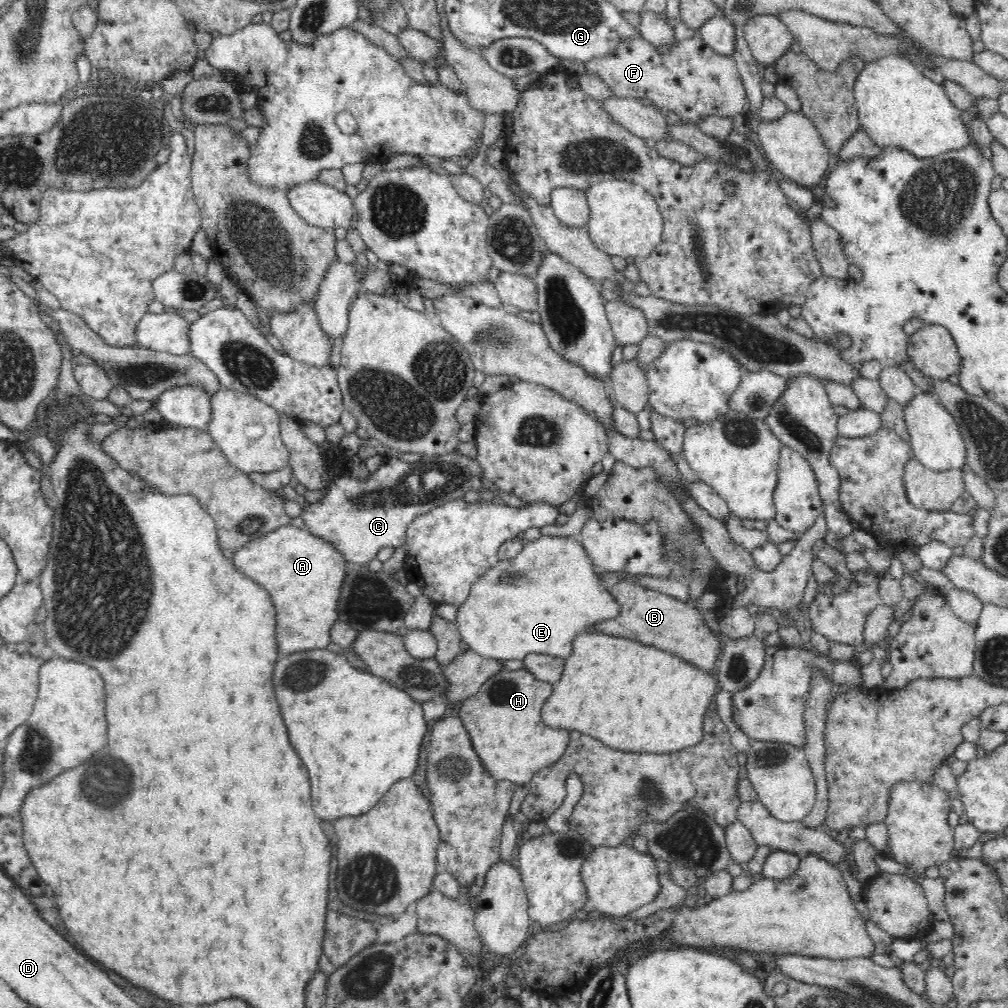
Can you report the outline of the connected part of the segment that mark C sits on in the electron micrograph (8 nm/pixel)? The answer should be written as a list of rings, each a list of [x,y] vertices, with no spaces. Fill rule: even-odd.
[[[453,451],[452,453],[446,455],[440,455],[435,459],[423,459],[416,463],[408,463],[405,461],[401,461],[400,458],[393,459],[384,459],[383,463],[377,468],[375,472],[372,472],[368,475],[368,478],[362,482],[362,480],[356,479],[356,477],[351,476],[350,474],[338,475],[331,480],[331,485],[327,488],[327,493],[314,503],[306,503],[303,506],[302,519],[304,520],[305,529],[307,529],[310,533],[314,534],[314,536],[318,537],[318,539],[322,539],[322,541],[326,540],[326,542],[330,543],[332,547],[336,548],[336,551],[344,557],[346,562],[348,563],[358,563],[364,564],[370,562],[370,560],[374,560],[376,558],[378,551],[380,551],[383,547],[402,547],[406,546],[406,530],[408,530],[408,524],[416,518],[416,516],[420,514],[426,514],[426,512],[430,512],[434,507],[440,506],[446,501],[454,500],[457,498],[463,498],[465,492],[468,490],[477,491],[482,487],[482,481],[480,480],[483,476],[481,472],[480,465],[475,459],[471,459],[464,455],[461,455],[457,451]]]

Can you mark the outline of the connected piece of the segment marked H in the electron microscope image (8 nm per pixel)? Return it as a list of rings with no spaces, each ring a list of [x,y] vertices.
[[[525,668],[514,671],[501,670],[483,682],[474,695],[462,701],[458,716],[465,732],[468,733],[469,740],[472,741],[473,749],[484,765],[485,772],[490,777],[513,782],[516,785],[526,785],[538,769],[550,766],[561,757],[564,746],[568,744],[568,732],[552,730],[540,722],[542,705],[552,689],[552,684],[534,678]]]

